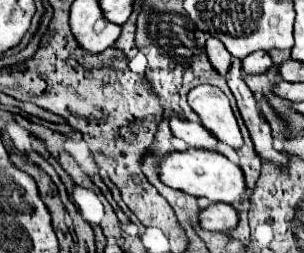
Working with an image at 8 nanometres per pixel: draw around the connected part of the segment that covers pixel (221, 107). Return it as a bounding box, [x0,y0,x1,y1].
[187,85,243,149]

